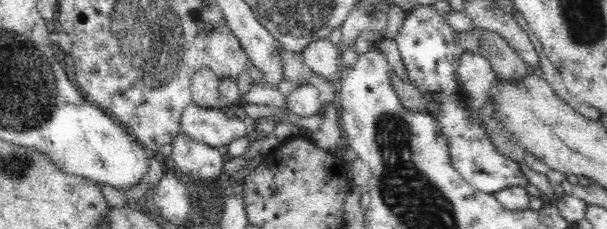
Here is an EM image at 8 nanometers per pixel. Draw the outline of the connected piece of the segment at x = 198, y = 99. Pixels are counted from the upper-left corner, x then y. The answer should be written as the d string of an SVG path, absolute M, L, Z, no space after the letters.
M209 67L198 70L191 79L191 100L192 104L207 109L221 108L220 80Z

